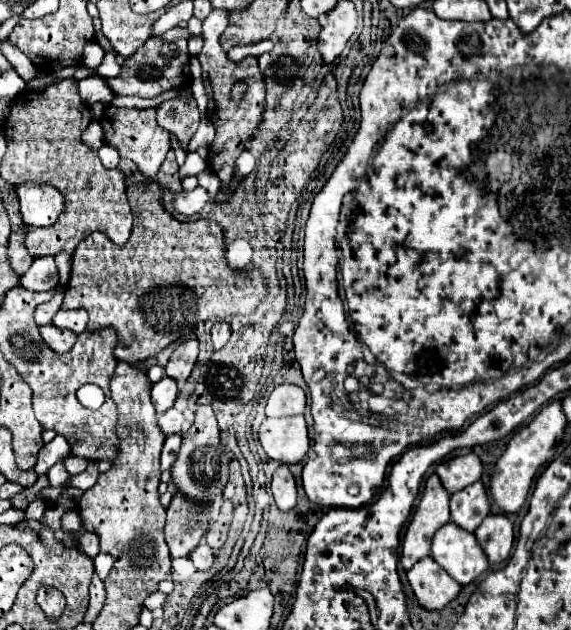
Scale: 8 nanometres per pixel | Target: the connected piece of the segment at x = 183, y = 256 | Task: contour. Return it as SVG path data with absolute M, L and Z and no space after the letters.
M137 183L127 187L127 199L133 213L133 231L125 245L115 245L105 233L91 233L73 253L73 269L65 291L63 309L83 307L89 313L89 331L113 327L117 331L115 357L135 365L149 359L173 343L173 335L189 335L193 321L231 321L235 317L253 315L263 297L267 297L267 281L261 269L231 269L225 257L225 235L217 221L177 221L161 205L159 183Z

